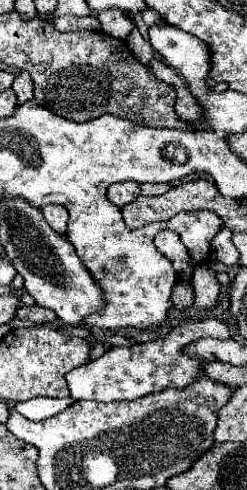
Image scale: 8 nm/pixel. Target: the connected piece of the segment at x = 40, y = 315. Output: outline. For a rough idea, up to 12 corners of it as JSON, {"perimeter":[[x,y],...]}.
{"perimeter":[[20,306],[16,318],[36,324],[56,322],[56,312],[40,306]]}

